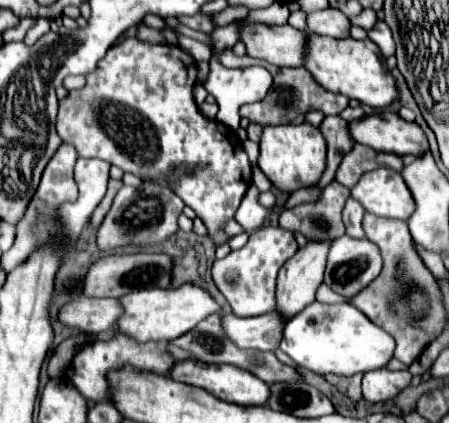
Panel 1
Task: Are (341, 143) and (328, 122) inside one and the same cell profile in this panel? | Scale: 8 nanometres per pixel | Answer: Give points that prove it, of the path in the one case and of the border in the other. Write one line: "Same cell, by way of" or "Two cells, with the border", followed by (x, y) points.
Same cell, by way of (341, 136)

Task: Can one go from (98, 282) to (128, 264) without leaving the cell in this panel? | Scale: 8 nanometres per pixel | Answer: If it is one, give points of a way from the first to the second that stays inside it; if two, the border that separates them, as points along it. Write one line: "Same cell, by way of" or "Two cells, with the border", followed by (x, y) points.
Same cell, by way of (112, 268)

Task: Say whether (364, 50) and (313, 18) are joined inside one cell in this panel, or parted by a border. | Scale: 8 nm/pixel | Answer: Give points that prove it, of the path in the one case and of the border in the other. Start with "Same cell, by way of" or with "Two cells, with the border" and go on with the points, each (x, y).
Two cells, with the border (310, 34), (325, 37), (333, 37), (333, 39), (348, 39), (350, 37)

